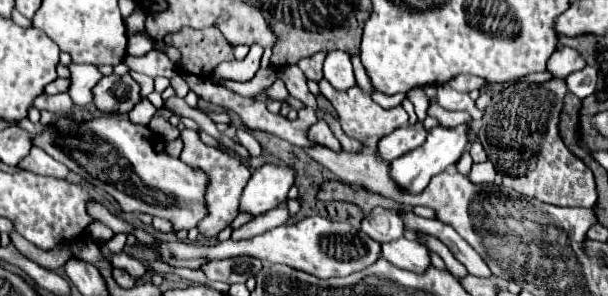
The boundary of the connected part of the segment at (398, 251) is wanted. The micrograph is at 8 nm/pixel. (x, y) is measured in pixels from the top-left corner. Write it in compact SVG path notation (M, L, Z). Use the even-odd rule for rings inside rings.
M404 237L392 241L392 243L382 243L382 257L386 261L390 261L392 265L396 267L402 267L402 269L410 269L414 273L422 273L428 265L430 265L430 255L428 251L418 245L418 243L412 243Z

